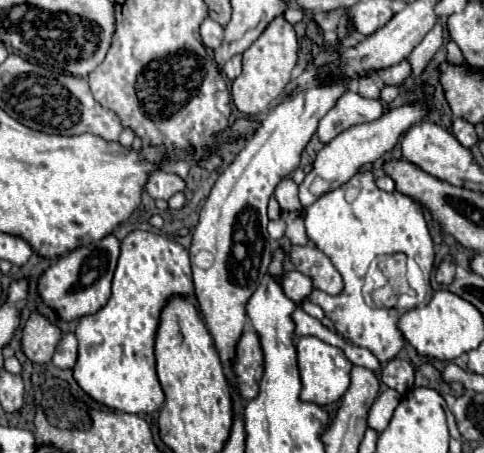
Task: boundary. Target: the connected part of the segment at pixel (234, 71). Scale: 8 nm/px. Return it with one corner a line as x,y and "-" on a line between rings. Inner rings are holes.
242,55
232,57
232,59
224,65
224,75
226,75
228,79
232,79
232,81
240,75
240,71
242,71

